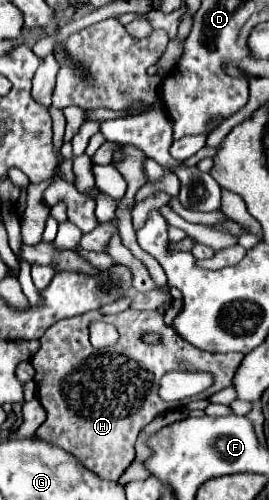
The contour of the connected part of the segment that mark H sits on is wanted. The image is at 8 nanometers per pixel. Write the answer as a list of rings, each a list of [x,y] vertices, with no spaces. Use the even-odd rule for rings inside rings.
[[[99,310],[87,312],[83,316],[67,318],[57,324],[53,324],[41,338],[39,338],[39,350],[31,358],[31,364],[35,368],[35,384],[37,384],[37,398],[47,410],[47,420],[37,428],[37,438],[53,442],[63,446],[67,452],[77,456],[89,470],[99,474],[107,480],[117,480],[125,468],[133,462],[135,452],[135,440],[143,426],[147,426],[153,418],[159,414],[165,414],[167,410],[179,408],[179,402],[165,402],[159,398],[159,380],[165,372],[171,370],[207,370],[215,376],[215,384],[207,390],[207,398],[231,384],[231,378],[235,370],[239,368],[243,360],[243,354],[207,354],[203,350],[195,350],[189,342],[183,342],[171,330],[169,324],[163,324],[163,316],[159,312],[137,312],[137,310],[125,310],[115,316],[103,316]],[[93,320],[105,320],[119,330],[119,342],[107,350],[97,350],[89,342],[89,324]],[[145,334],[159,334],[159,342],[149,344],[143,340]]]

